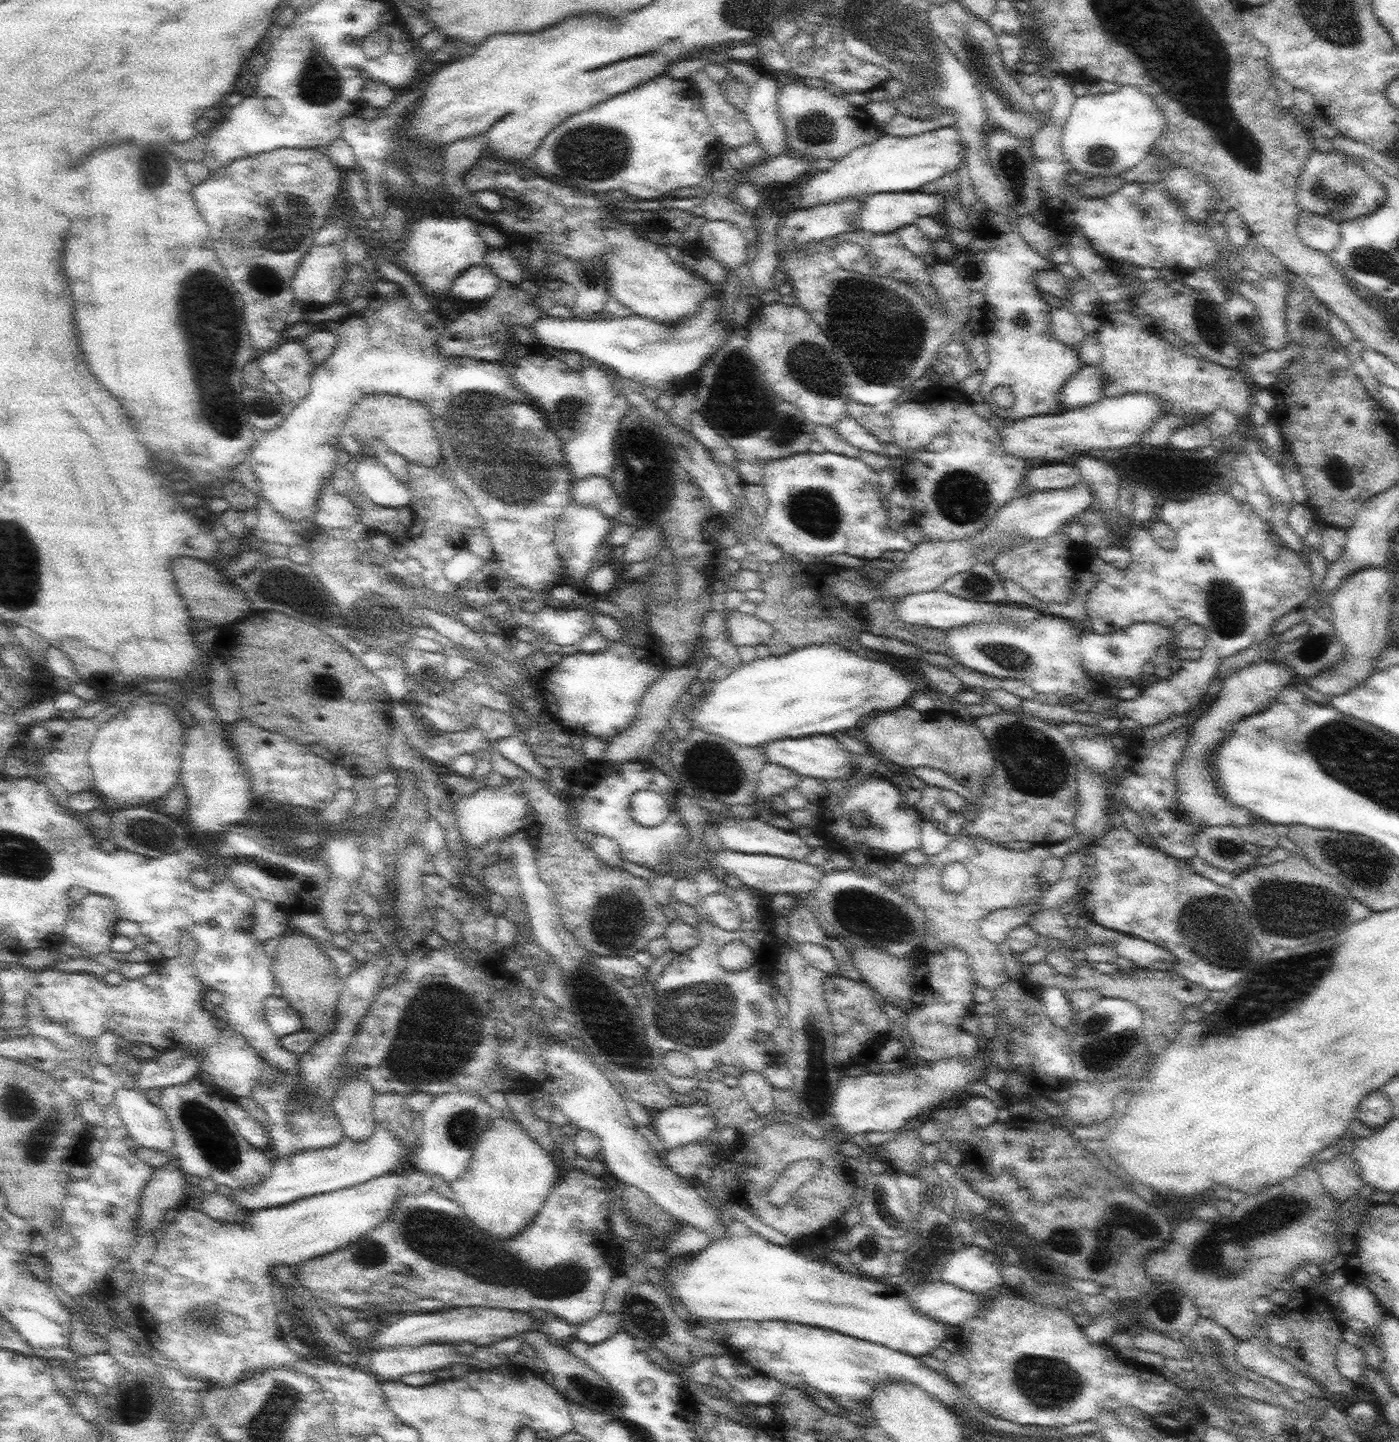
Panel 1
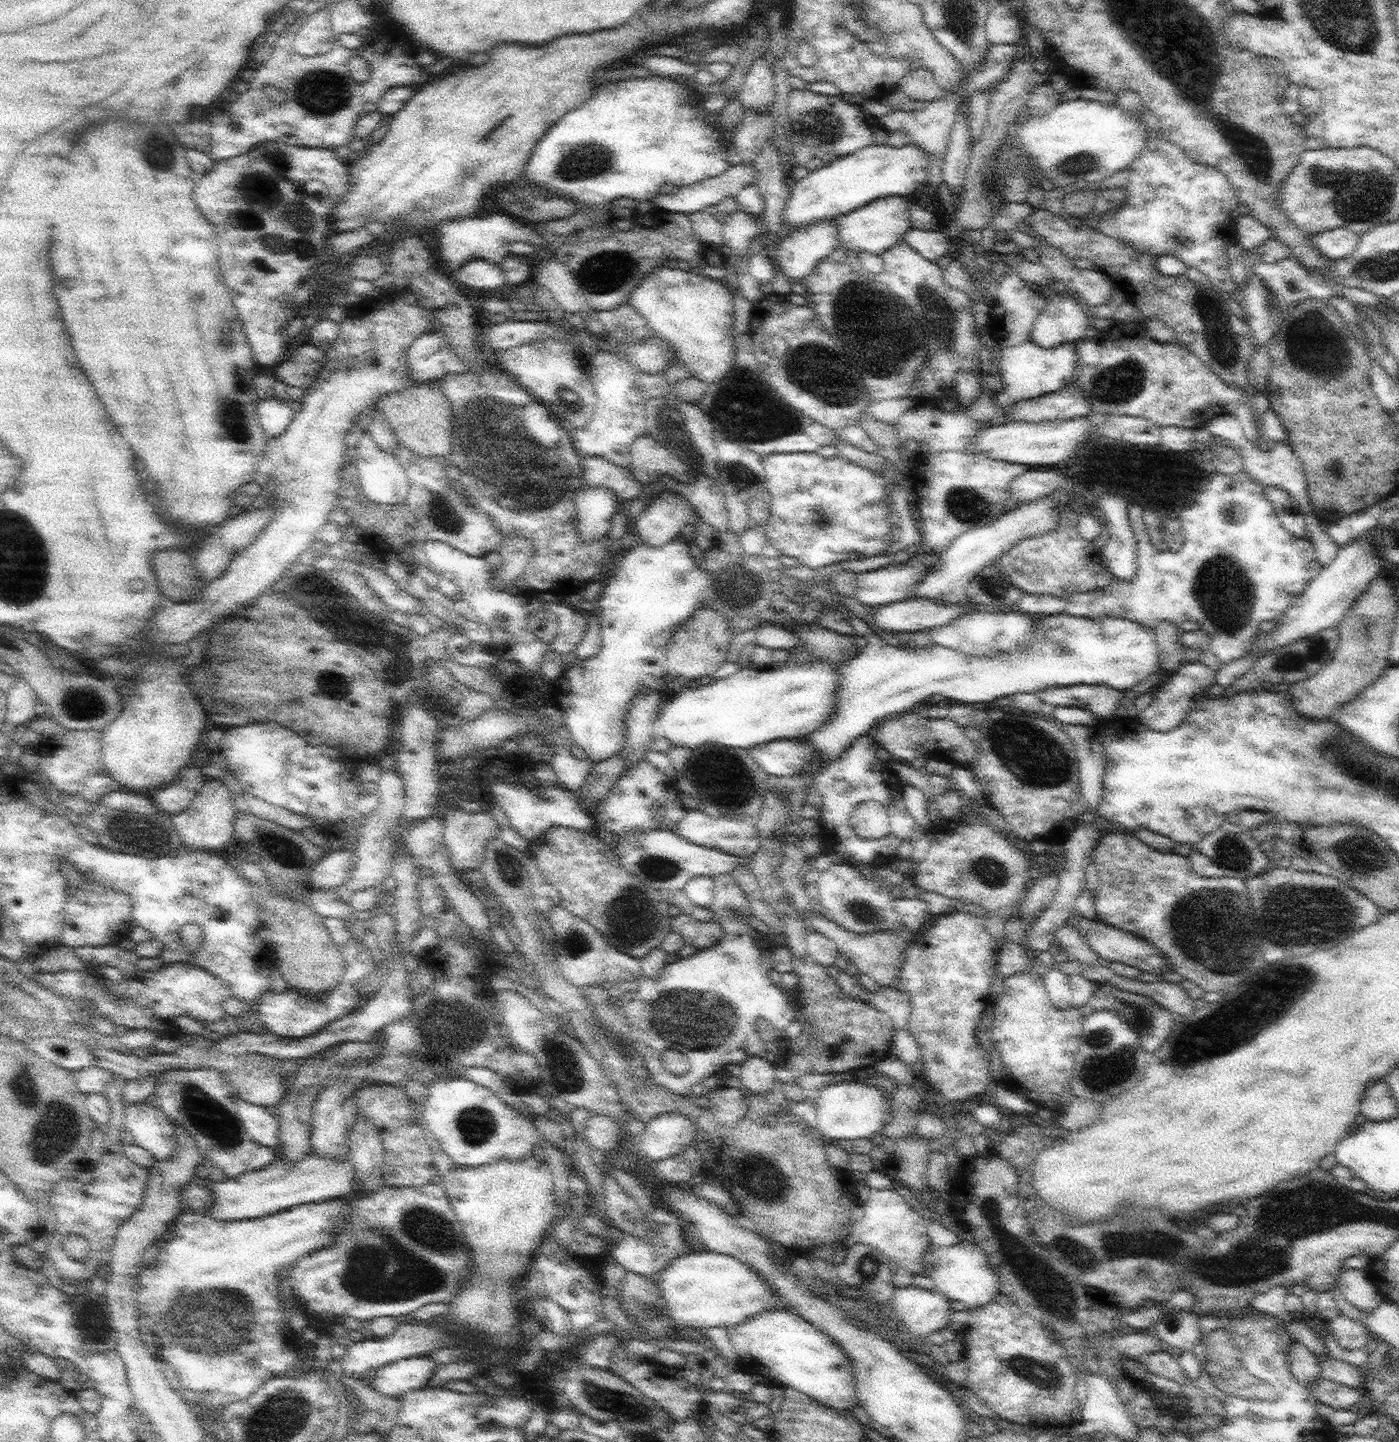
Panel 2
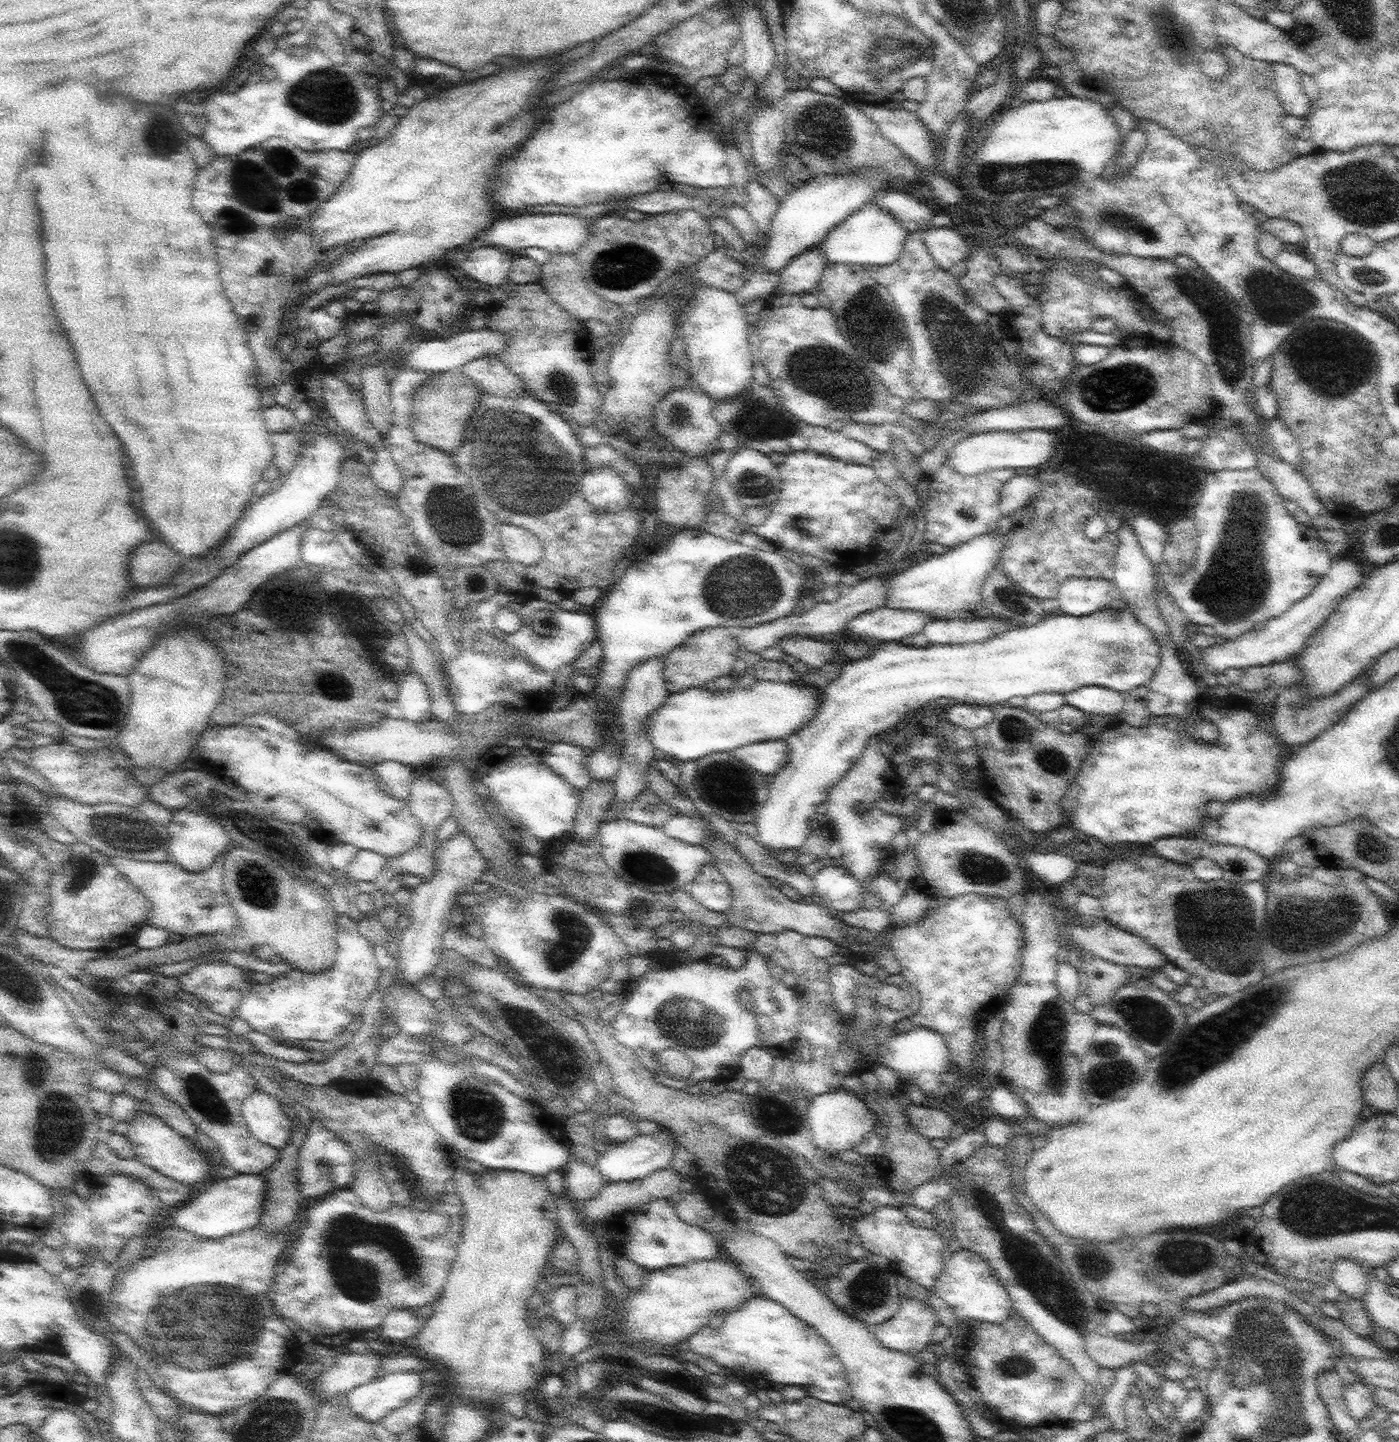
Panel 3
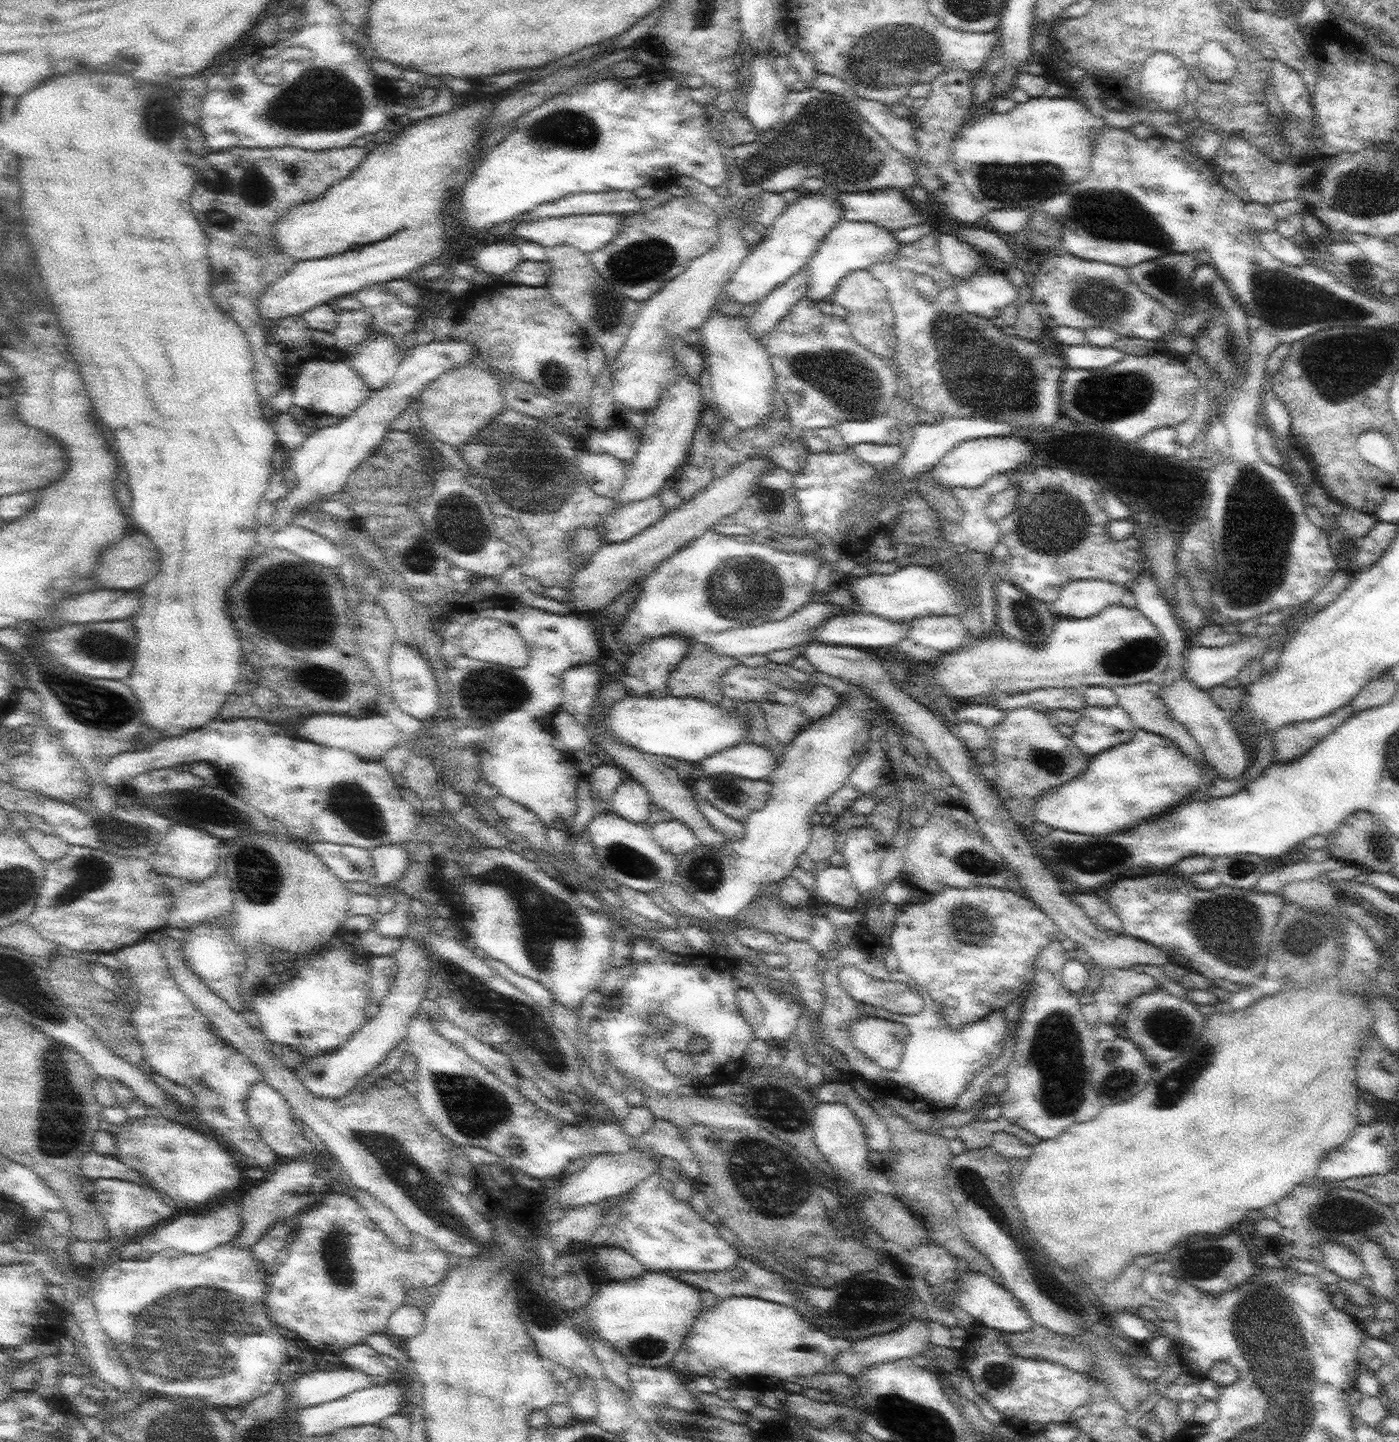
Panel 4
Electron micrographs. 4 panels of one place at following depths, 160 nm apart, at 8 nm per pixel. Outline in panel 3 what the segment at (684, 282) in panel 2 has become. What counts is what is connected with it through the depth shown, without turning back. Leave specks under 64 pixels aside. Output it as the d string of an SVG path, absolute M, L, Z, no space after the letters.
M696 285L693 299L679 314L676 336L686 344L686 356L690 361L688 373L713 400L736 398L754 382L747 312L735 294L713 286Z

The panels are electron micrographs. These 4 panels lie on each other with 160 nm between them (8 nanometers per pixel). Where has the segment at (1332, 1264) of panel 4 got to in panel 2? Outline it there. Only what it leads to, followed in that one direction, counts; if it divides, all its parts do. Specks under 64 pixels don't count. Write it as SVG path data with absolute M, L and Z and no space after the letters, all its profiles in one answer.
M1344 1268L1339 1274L1337 1280L1337 1286L1344 1298L1348 1302L1352 1303L1361 1311L1370 1311L1378 1308L1378 1305L1383 1301L1382 1295L1378 1292L1378 1289L1371 1283L1371 1280L1366 1276L1365 1269L1349 1269Z

